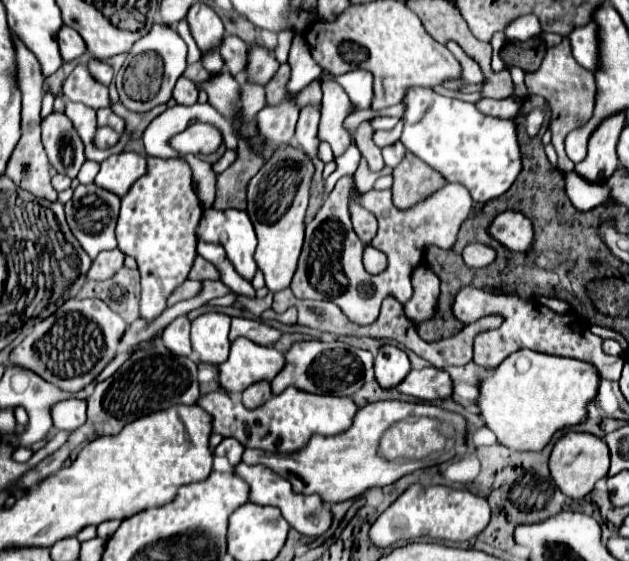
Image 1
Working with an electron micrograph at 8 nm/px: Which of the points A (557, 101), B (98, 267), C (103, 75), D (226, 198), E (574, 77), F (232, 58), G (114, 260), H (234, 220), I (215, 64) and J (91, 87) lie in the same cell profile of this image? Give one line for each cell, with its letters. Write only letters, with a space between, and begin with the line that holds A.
A E
B G
C
D
F
H
I
J

